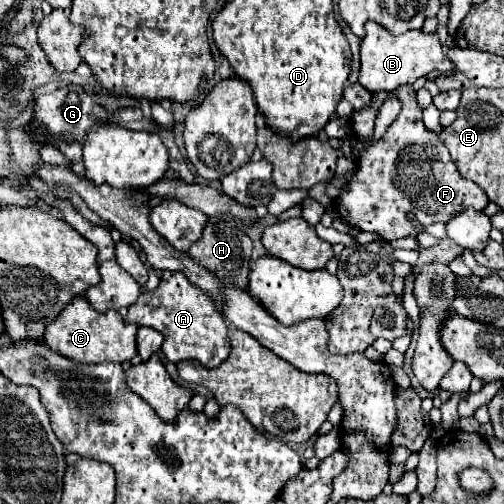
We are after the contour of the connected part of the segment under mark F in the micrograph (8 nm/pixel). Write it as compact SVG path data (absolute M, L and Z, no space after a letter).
M402 86L394 94L374 94L374 100L364 110L354 110L350 116L350 128L358 138L370 138L374 134L374 120L386 98L396 98L402 102L402 110L390 124L386 134L370 144L366 152L356 160L356 170L346 186L346 190L336 200L336 212L340 218L364 232L376 232L384 240L396 240L412 236L416 232L408 214L414 214L418 226L428 226L434 222L448 222L466 208L484 210L488 204L486 192L470 180L464 180L446 146L438 134L430 132L422 124L422 110L416 106L416 94L412 86Z

